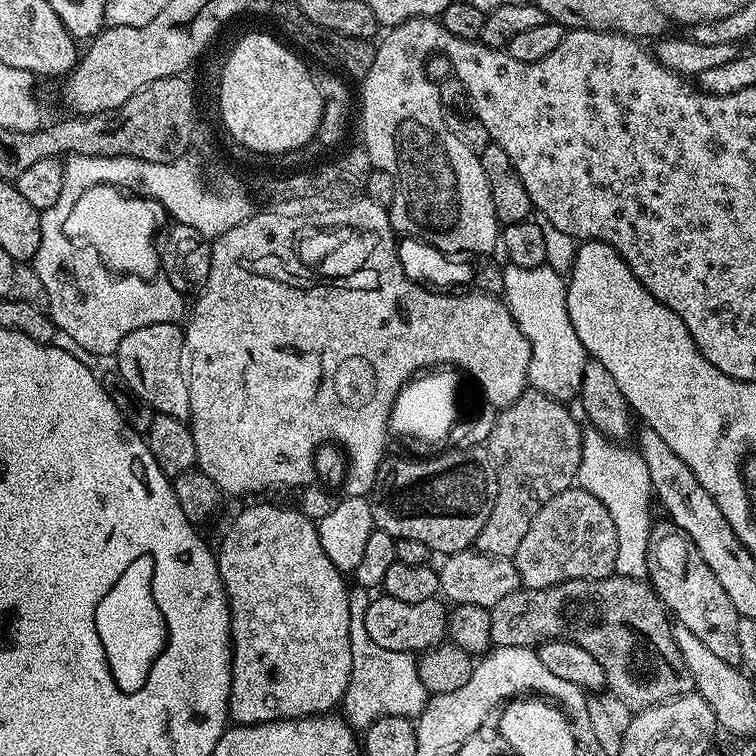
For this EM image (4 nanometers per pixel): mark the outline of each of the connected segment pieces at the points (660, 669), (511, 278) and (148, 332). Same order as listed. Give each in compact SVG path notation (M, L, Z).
M615 574L601 580L567 580L549 588L525 588L506 594L502 602L490 609L490 634L497 648L539 646L548 640L569 640L582 650L590 650L606 674L607 691L613 692L631 710L649 708L685 695L690 688L684 656L672 637L673 623L669 613L652 591L651 583Z
M508 264L503 271L505 290L502 299L514 322L518 322L518 330L522 330L530 342L529 385L555 400L571 401L579 393L582 372L590 357L582 342L578 342L578 334L574 334L570 322L565 277L547 266L527 268Z
M158 322L154 326L142 326L126 334L114 354L115 360L115 367L120 376L126 378L130 390L134 390L134 394L138 394L142 402L149 404L153 413L173 416L182 421L191 417L184 328L180 324Z

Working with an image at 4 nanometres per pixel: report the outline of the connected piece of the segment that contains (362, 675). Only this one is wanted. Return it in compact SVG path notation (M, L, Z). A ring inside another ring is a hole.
M353 587L348 594L350 602L350 682L342 701L342 712L356 730L367 730L378 716L419 717L430 699L422 678L418 676L417 657L410 652L382 650L378 642L366 634L364 619L370 599L369 589Z

